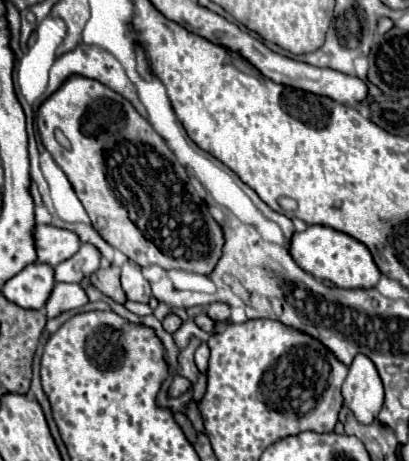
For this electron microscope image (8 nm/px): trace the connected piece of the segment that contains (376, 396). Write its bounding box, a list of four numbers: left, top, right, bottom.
[342,355,384,423]

